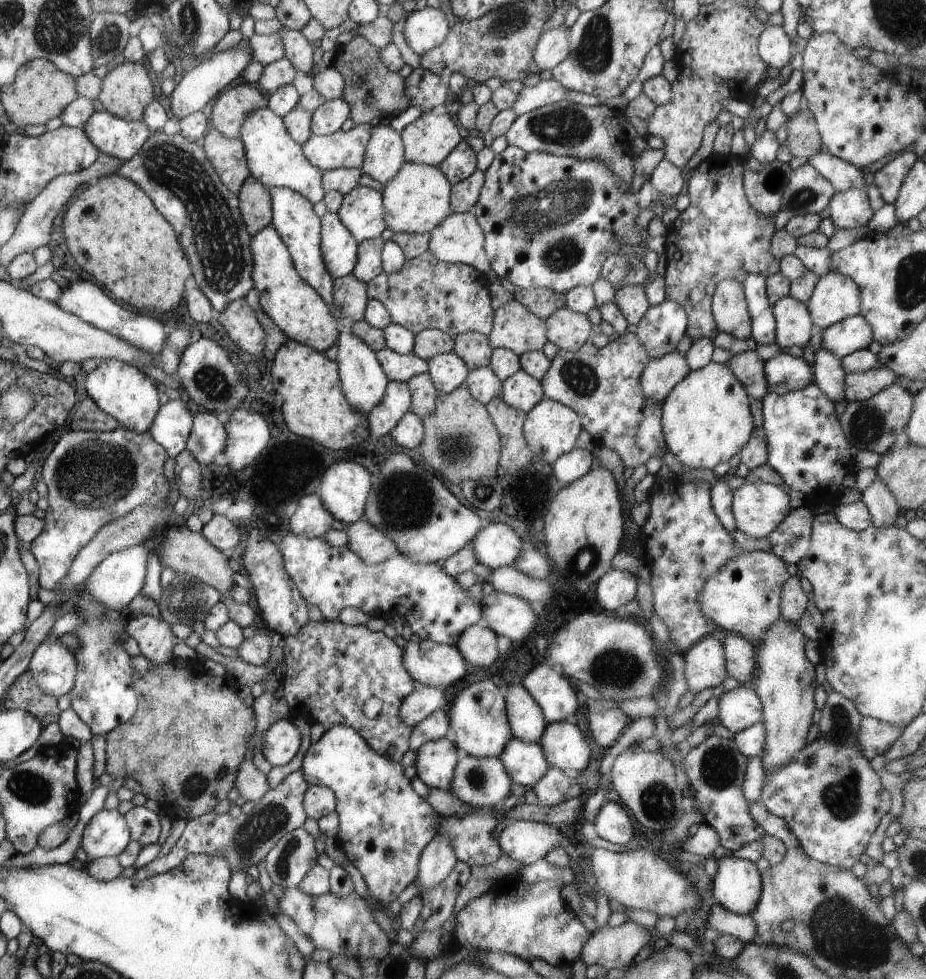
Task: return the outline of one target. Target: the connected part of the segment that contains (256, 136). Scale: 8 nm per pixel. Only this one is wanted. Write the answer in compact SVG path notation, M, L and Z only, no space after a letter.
M268 106L256 109L241 127L241 141L246 147L246 157L251 176L269 190L282 187L304 195L311 203L318 204L326 196L323 186L323 171L314 166L303 153L303 145L293 139L287 131L283 117L271 111Z

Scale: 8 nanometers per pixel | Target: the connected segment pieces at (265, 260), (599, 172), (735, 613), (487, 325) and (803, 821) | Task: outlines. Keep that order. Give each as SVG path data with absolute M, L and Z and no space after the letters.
M271 224L262 229L251 237L251 251L254 255L254 286L258 290L260 306L287 338L311 346L320 353L337 344L340 337L337 317L319 291L303 281L279 231Z
M508 145L500 154L495 154L493 162L483 173L484 184L482 192L479 194L479 200L476 201L472 213L476 215L484 236L486 236L484 250L486 250L486 254L490 258L492 273L501 280L510 281L516 289L536 287L567 294L577 286L592 287L602 276L603 266L607 258L619 252L621 241L626 234L633 233L636 230L636 218L640 214L636 196L632 192L624 192L622 190L624 188L623 182L615 177L613 170L609 169L609 166L602 159L560 157L546 151L527 152L520 147Z
M740 551L722 570L711 577L700 594L700 608L716 622L719 634L743 636L746 640L764 640L764 634L774 627L780 618L780 590L789 580L786 564L770 551Z
M428 250L413 259L406 259L404 266L397 273L382 272L374 280L367 282L367 295L369 299L379 300L387 308L392 323L411 330L415 335L422 333L424 329L438 329L452 338L468 331L489 335L493 329L492 316L495 316L488 294L489 280L486 274L473 266L444 262Z
M828 691L820 714L820 733L817 738L790 765L781 767L765 778L759 800L772 814L787 822L788 828L799 839L800 846L803 846L811 859L852 872L858 856L866 850L874 830L890 808L890 793L878 780L878 773L872 769L870 761L863 757L859 747L858 734L864 716L859 713L855 702L839 692Z

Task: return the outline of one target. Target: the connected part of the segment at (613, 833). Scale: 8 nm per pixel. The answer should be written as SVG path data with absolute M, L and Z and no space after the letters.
M608 801L601 807L593 824L600 838L618 846L624 847L634 837L634 824L620 802Z

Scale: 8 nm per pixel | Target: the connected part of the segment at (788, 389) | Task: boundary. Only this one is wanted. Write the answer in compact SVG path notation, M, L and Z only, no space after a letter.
M788 352L778 354L765 362L765 377L768 393L783 395L802 390L812 380L812 370L802 357L794 357Z

